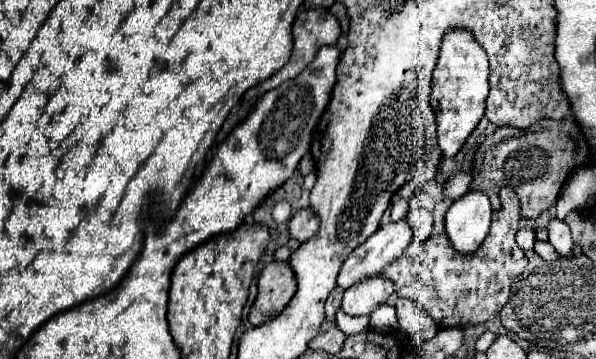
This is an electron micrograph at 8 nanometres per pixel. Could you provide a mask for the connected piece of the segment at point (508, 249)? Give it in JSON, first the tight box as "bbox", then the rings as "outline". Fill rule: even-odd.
{"bbox":[383,189,527,327],"outline":[[[501,189],[503,209],[493,213],[493,223],[487,239],[473,255],[457,255],[445,235],[431,237],[427,243],[409,243],[405,253],[383,269],[383,277],[395,283],[399,297],[419,303],[437,323],[437,327],[467,327],[495,317],[509,299],[509,287],[515,275],[523,273],[527,257],[515,243],[519,225],[519,199],[509,189]]]}

